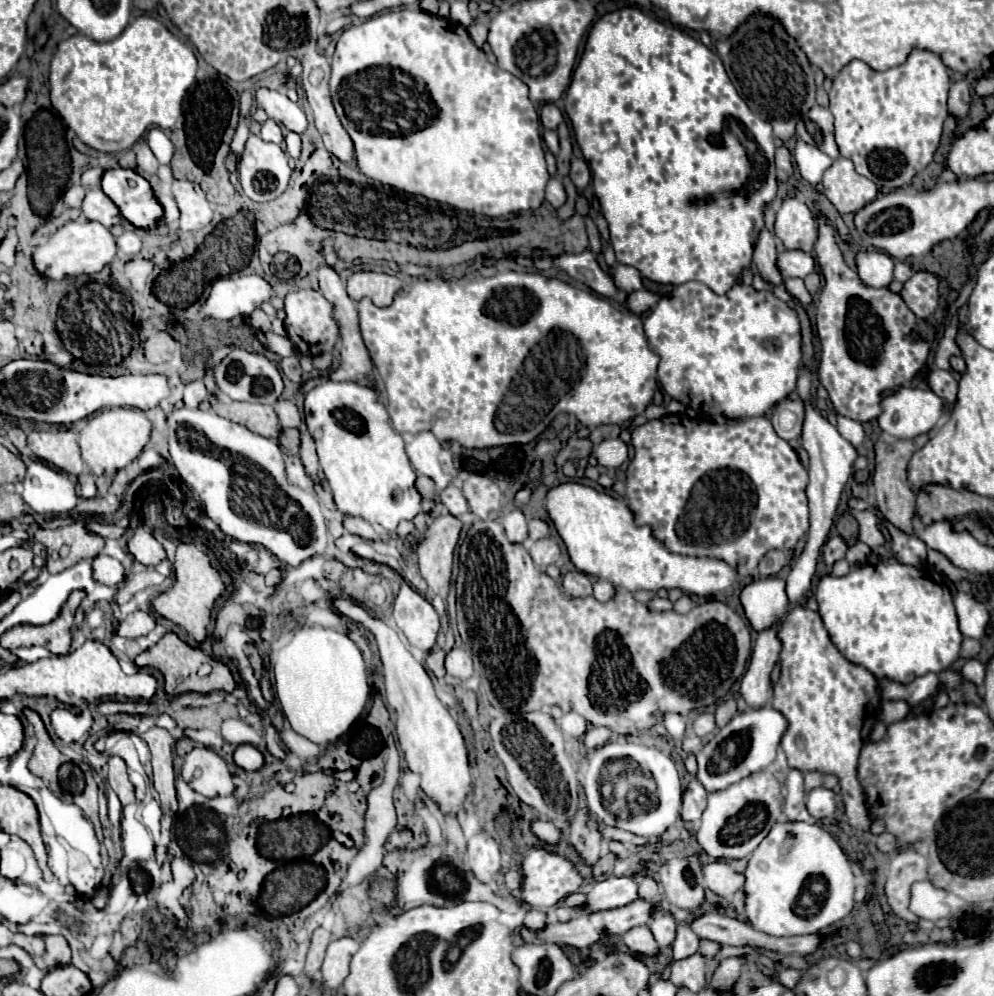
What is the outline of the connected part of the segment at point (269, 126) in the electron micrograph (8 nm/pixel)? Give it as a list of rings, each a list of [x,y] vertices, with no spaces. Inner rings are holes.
[[[268,118],[268,120],[262,124],[262,134],[260,134],[260,136],[262,136],[264,140],[268,140],[268,142],[276,142],[276,144],[282,144],[282,140],[284,140],[278,122],[272,120],[272,118]]]

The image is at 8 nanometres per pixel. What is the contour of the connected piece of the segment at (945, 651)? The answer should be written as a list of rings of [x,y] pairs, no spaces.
[[[894,558],[852,566],[846,576],[826,574],[816,586],[818,614],[830,634],[830,640],[840,654],[858,666],[870,670],[876,678],[890,678],[894,682],[912,682],[928,672],[942,672],[950,668],[960,656],[962,634],[958,630],[958,618],[952,604],[952,592],[942,574],[930,564],[908,566]]]

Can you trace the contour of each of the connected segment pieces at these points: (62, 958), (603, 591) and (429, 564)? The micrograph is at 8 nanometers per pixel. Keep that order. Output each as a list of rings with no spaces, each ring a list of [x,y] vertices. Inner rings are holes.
[[[46,936],[46,952],[42,956],[34,956],[34,962],[42,970],[52,970],[54,966],[70,964],[70,946],[64,936]]]
[[[598,580],[598,582],[594,582],[594,598],[596,600],[600,600],[600,602],[608,602],[612,596],[614,596],[614,586],[610,584],[610,582],[602,582],[602,580]]]
[[[444,514],[432,520],[422,536],[422,542],[416,546],[418,568],[428,586],[446,600],[450,588],[452,572],[452,554],[460,536],[462,522],[452,514]]]

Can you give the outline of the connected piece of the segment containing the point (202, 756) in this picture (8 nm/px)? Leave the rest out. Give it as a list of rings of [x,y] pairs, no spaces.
[[[194,746],[194,750],[188,752],[184,758],[182,774],[190,788],[208,798],[230,796],[234,792],[228,764],[212,748]]]

